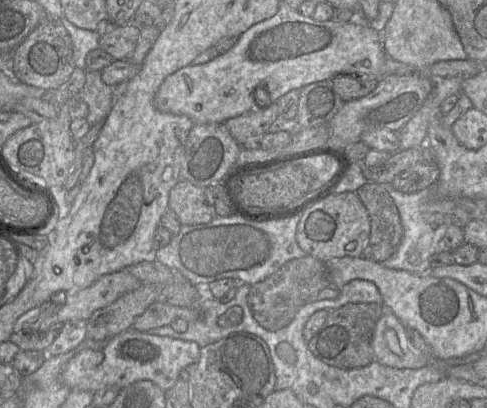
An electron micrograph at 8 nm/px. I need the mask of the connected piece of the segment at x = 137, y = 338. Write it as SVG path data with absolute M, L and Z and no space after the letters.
M130 328L113 336L101 349L83 349L74 355L61 372L61 381L70 390L96 392L104 387L124 388L140 380L149 380L163 391L170 390L179 373L198 361L201 347L192 341L151 335Z

